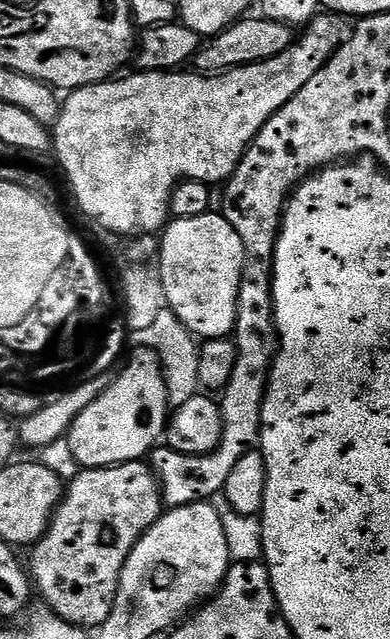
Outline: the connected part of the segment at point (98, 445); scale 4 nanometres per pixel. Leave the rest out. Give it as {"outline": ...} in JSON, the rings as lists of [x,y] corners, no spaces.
{"outline":[[[144,349],[142,353],[116,376],[115,382],[113,378],[107,391],[97,396],[97,400],[93,400],[93,404],[89,404],[89,408],[75,418],[75,423],[67,431],[66,440],[72,446],[73,456],[80,467],[138,462],[146,459],[164,437],[169,403],[163,368],[155,351]]]}

